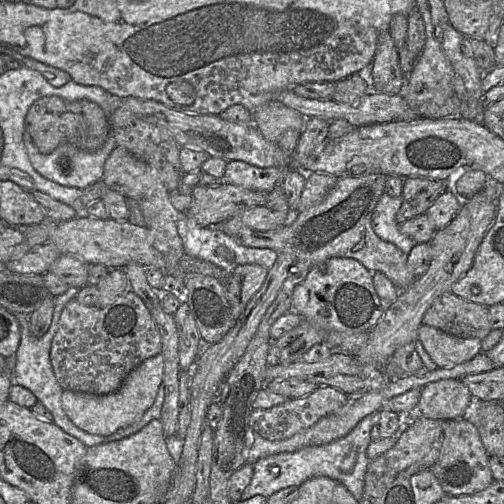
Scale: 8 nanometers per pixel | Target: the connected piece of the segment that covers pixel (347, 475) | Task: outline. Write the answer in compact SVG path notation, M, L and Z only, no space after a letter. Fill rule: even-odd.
M371 413L340 439L323 445L308 446L294 452L282 452L258 459L253 464L253 475L249 485L242 492L241 500L247 500L255 495L268 498L283 488L299 487L310 478L325 476L342 483L358 501L363 493L364 477L369 462L366 449L371 442L370 431L375 422L376 413ZM273 465L280 468L277 475L270 471L270 467Z

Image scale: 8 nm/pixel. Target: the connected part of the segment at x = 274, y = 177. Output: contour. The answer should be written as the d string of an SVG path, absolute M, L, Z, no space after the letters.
M239 160L227 161L222 183L252 191L270 192L282 182L285 170L279 167L257 167Z

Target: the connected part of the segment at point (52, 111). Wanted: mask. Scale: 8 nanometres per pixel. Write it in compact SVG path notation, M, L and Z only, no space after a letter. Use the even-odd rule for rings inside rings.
M46 96L30 106L25 117L25 130L42 154L50 154L62 144L71 144L85 151L96 151L107 139L109 124L102 108L92 101L68 101L59 96Z

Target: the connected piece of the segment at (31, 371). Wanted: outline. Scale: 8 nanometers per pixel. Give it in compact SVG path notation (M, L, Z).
M70 287L68 291L64 294L56 296L54 298L54 311L53 317L51 321L51 325L48 331L42 337L35 337L30 332L30 324L29 324L29 315L25 314L13 314L18 322L20 327L20 343L16 354L13 357L5 358L6 359L6 370L12 373L13 376L13 383L17 385L23 386L29 389L31 392L35 394L38 401L41 402L53 415L53 422L59 426L62 430L66 433L72 435L79 441L81 441L87 448L96 446L106 442L113 442L125 437L128 437L143 427L145 427L151 420L153 419L160 419L161 417L161 410L164 403L165 398L165 386L162 383L158 389L156 399L153 405L143 414L143 416L135 423L120 428L113 434L109 436L99 436L95 434L87 433L80 428L78 428L66 415L63 406L62 406L62 393L63 388L57 381L53 366L50 359L50 351L51 351L51 343L52 340L58 330L59 319L61 313L65 307L65 305L76 298L77 294L79 293L80 288Z

